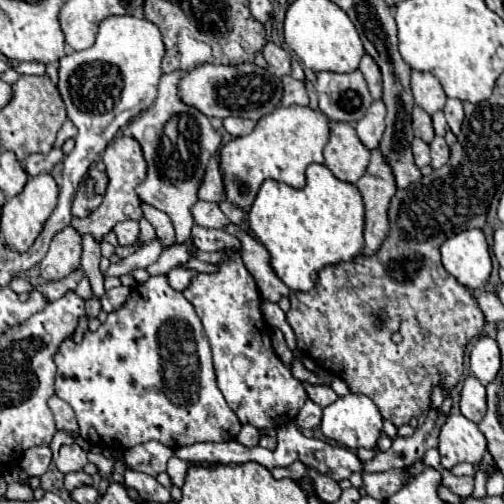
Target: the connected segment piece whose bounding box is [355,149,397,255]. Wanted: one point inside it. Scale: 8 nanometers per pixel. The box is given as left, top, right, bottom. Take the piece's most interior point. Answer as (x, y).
(376, 187)

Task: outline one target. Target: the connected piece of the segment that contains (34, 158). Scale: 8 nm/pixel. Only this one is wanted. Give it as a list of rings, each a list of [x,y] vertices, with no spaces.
[[[53,149],[53,151],[49,151],[49,153],[45,153],[45,155],[41,155],[41,153],[29,155],[29,159],[25,161],[23,169],[25,169],[25,173],[27,173],[29,177],[35,177],[35,175],[39,175],[39,173],[51,171],[57,163],[63,161],[63,157],[65,157],[65,155],[63,155],[61,149]]]

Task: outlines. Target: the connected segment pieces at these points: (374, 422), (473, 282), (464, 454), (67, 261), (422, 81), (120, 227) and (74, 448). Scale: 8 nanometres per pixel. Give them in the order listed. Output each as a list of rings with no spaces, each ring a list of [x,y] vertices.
[[[349,393],[345,397],[339,397],[333,405],[323,409],[321,431],[327,439],[333,439],[343,447],[373,449],[377,445],[377,439],[383,435],[383,417],[377,405],[369,397],[359,395],[359,393]]]
[[[467,229],[443,243],[443,267],[467,289],[483,289],[491,275],[491,255],[481,229]]]
[[[451,413],[447,417],[447,423],[439,435],[441,465],[445,469],[451,469],[463,461],[479,463],[485,449],[487,449],[487,443],[485,443],[483,433],[479,431],[477,423],[469,421],[461,413],[457,413],[457,415]]]
[[[65,227],[53,237],[53,243],[39,263],[41,277],[45,281],[59,281],[81,267],[81,235],[73,227]]]
[[[413,71],[413,75],[411,75],[411,89],[413,89],[415,103],[421,109],[425,109],[429,115],[433,115],[435,111],[445,107],[447,95],[445,95],[439,79],[433,77],[431,73]]]
[[[121,221],[117,223],[117,227],[113,229],[119,237],[119,245],[127,247],[127,245],[135,245],[139,241],[139,223],[137,221]]]
[[[63,445],[59,449],[59,457],[55,459],[55,465],[61,473],[71,473],[71,471],[81,471],[87,465],[87,453],[77,445]]]

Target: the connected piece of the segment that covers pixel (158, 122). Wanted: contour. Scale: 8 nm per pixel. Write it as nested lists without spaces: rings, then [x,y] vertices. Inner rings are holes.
[[[181,71],[163,75],[155,103],[139,117],[135,117],[123,131],[123,135],[127,137],[131,135],[133,139],[139,141],[147,163],[147,177],[143,183],[137,185],[135,191],[143,203],[153,205],[155,209],[169,215],[175,227],[177,243],[189,241],[193,227],[191,207],[199,201],[197,191],[203,181],[205,167],[211,155],[221,145],[221,137],[211,127],[209,119],[205,119],[205,115],[201,115],[199,111],[193,111],[193,107],[185,107],[185,103],[177,99],[177,81],[181,79],[181,75],[183,75]],[[167,123],[173,123],[173,129],[171,127],[165,129]]]

